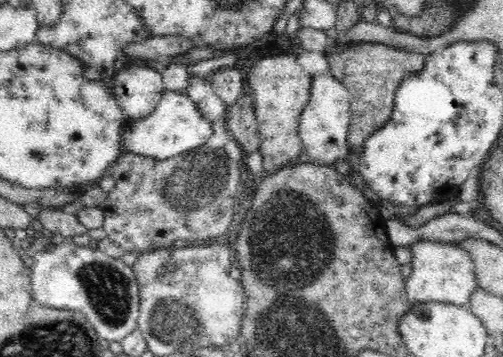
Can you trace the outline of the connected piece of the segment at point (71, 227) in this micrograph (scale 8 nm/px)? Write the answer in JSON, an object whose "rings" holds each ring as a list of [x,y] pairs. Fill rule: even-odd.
{"rings":[[[52,209],[41,211],[37,218],[39,223],[53,234],[59,234],[69,240],[88,231],[79,220],[75,211]]]}

